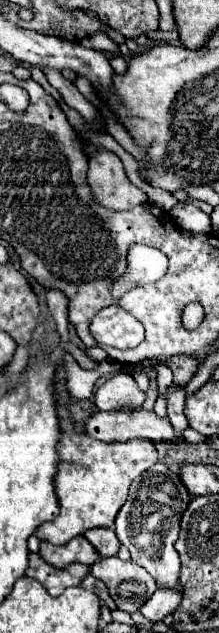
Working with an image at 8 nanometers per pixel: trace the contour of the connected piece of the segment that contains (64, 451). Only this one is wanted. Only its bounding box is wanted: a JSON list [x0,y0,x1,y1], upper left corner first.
[36,431,158,545]

